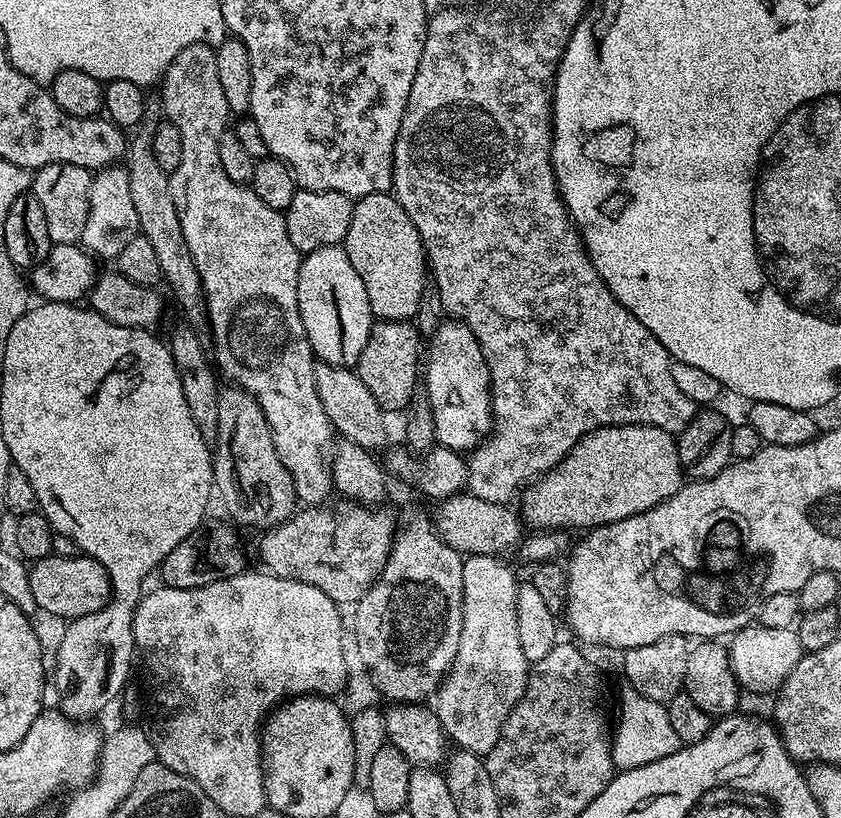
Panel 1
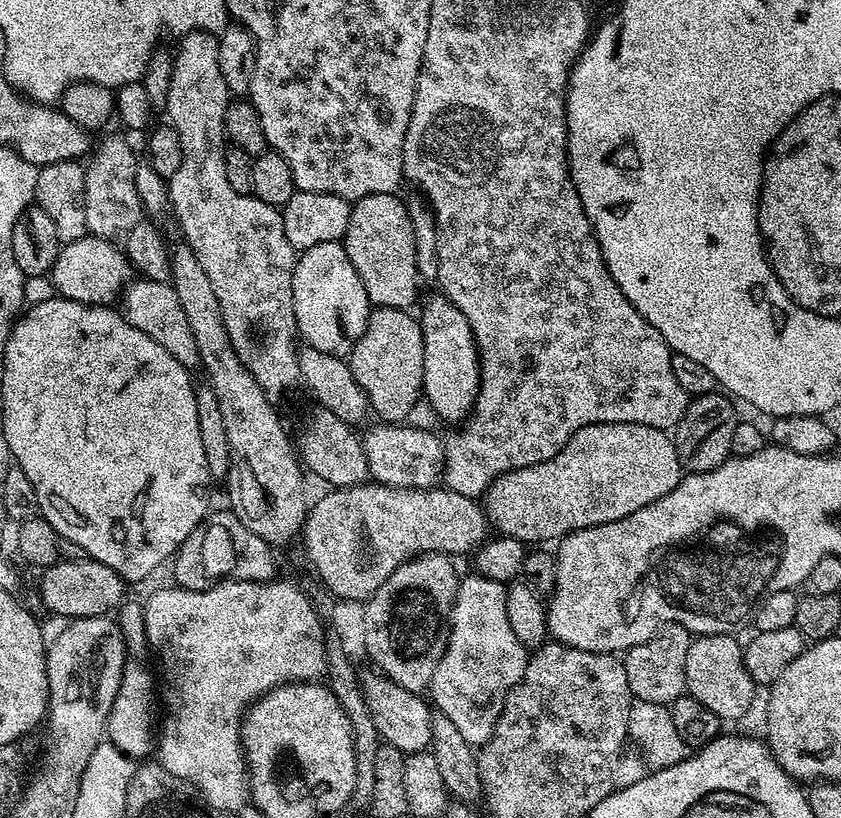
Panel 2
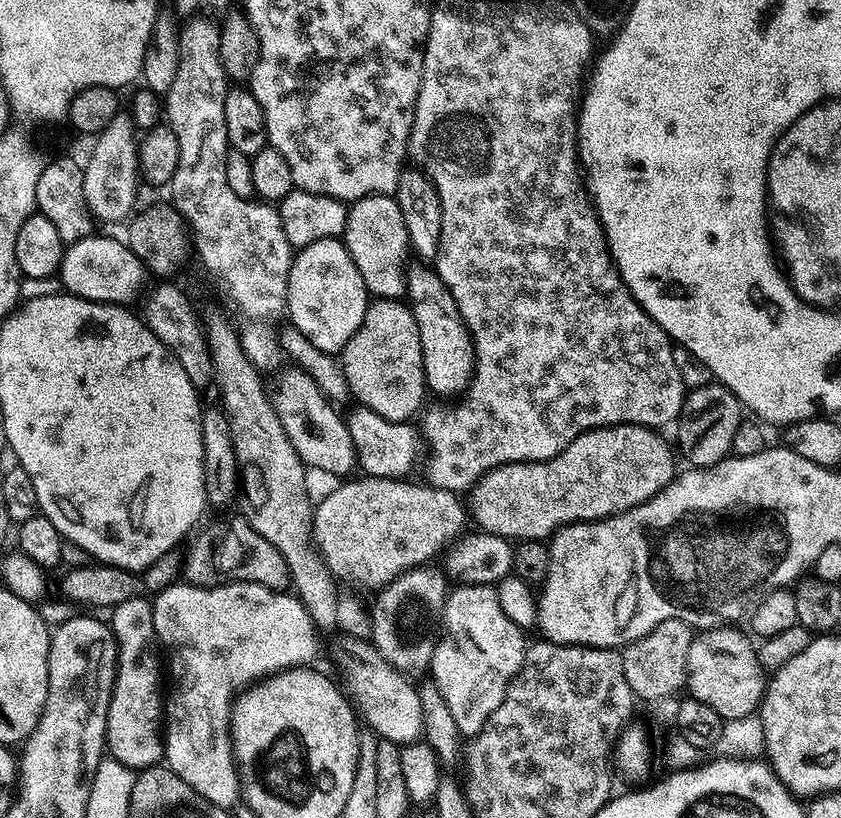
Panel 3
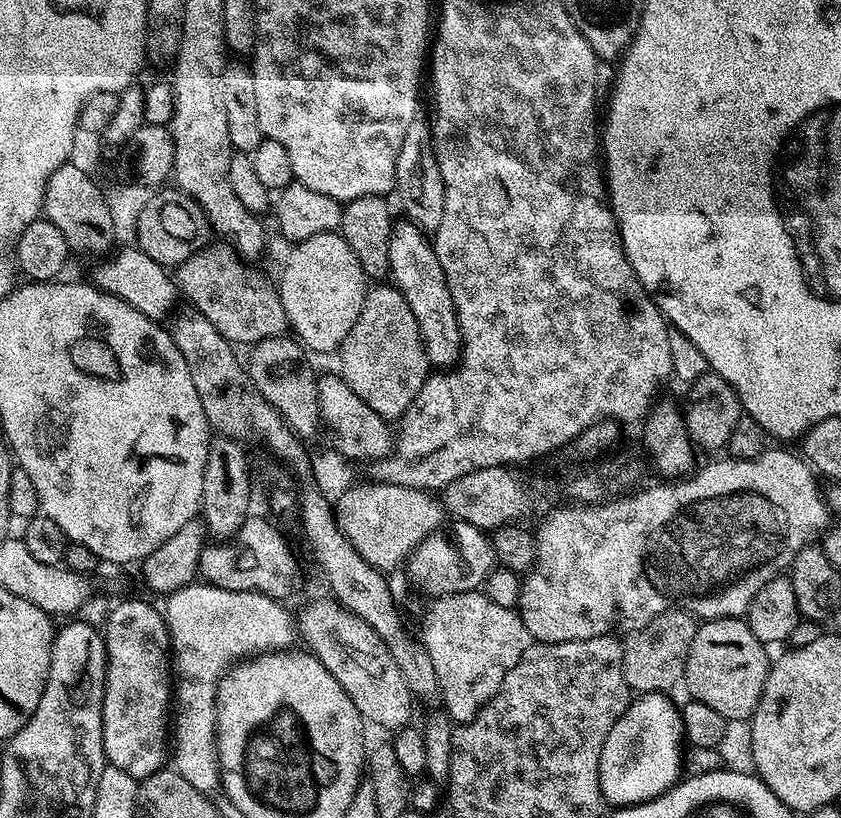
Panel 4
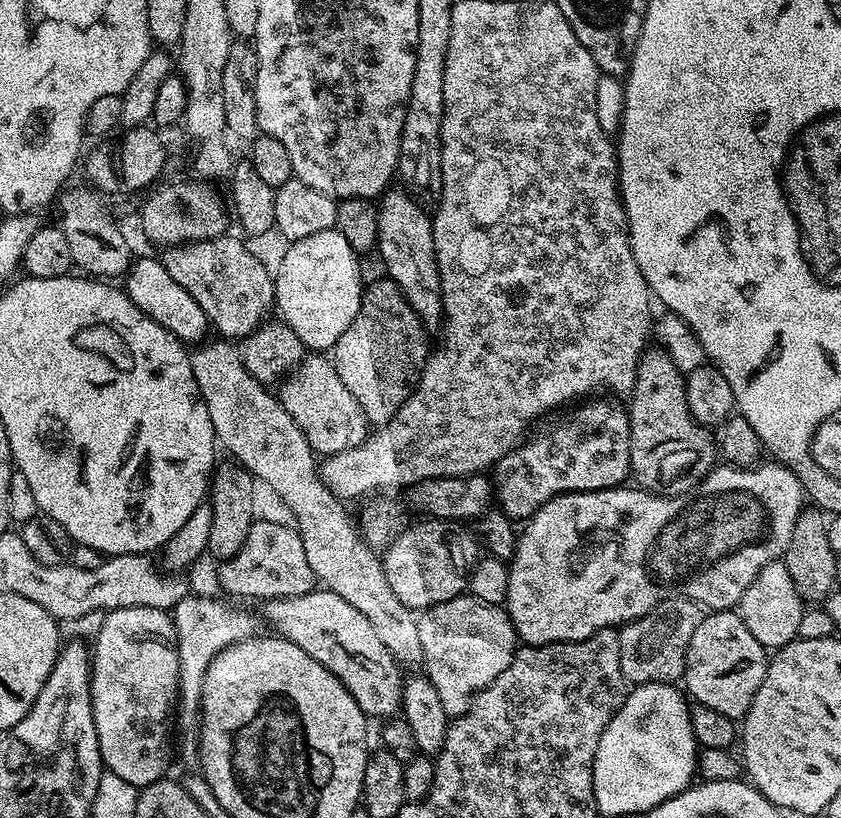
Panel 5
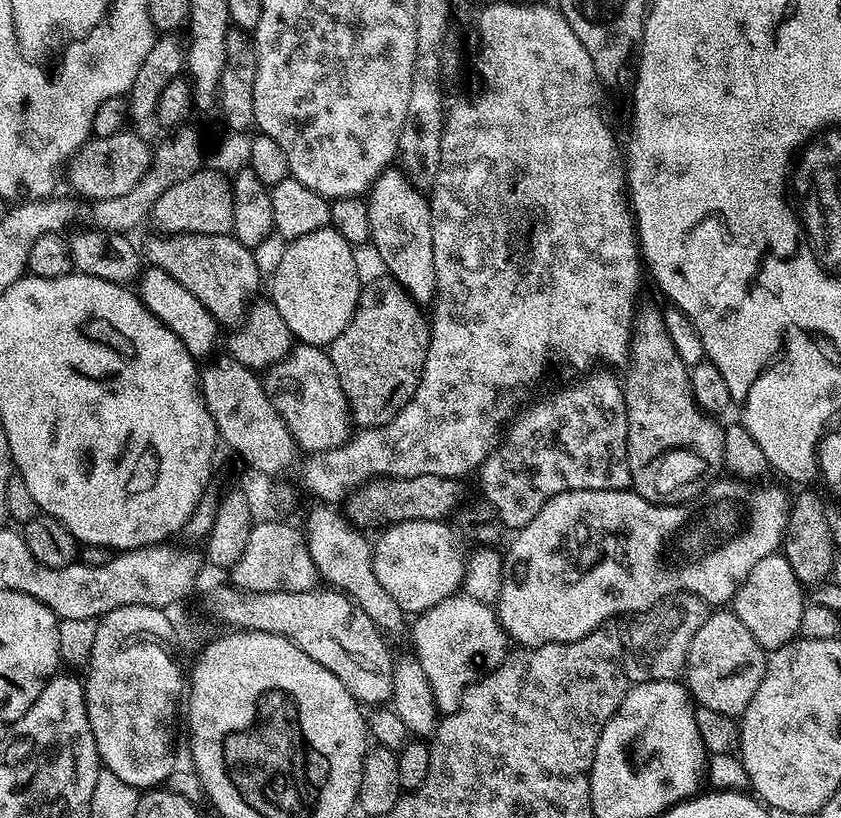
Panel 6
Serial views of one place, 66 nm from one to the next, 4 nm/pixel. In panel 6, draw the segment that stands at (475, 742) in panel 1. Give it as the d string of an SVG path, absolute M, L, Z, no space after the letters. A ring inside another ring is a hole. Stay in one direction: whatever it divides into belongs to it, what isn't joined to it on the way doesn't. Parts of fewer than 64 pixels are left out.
M463 594L438 602L438 606L430 606L430 610L419 613L413 620L416 620L412 624L412 644L416 647L414 658L426 673L426 682L430 684L436 710L440 714L458 710L466 689L485 672L492 672L499 666L510 651L508 634L497 619L493 605L474 602L474 598Z

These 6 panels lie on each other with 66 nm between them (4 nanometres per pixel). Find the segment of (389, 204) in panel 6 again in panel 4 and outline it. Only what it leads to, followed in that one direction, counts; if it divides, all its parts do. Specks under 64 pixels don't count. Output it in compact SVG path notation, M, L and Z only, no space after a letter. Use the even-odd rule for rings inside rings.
M396 222L392 225L388 245L391 283L402 294L406 306L410 306L414 322L418 322L418 334L422 334L422 346L429 365L436 370L451 369L460 359L460 327L446 274L442 274L442 266L436 261L433 241L418 226Z

